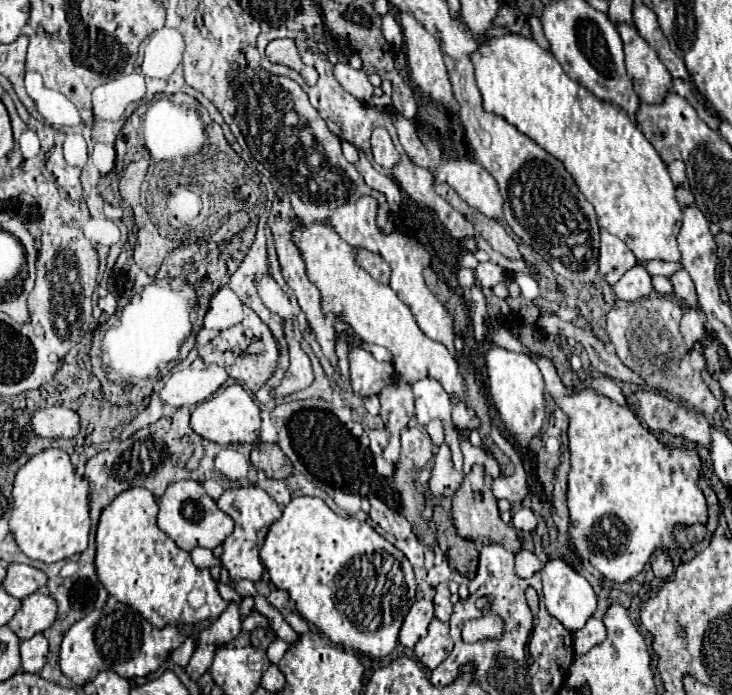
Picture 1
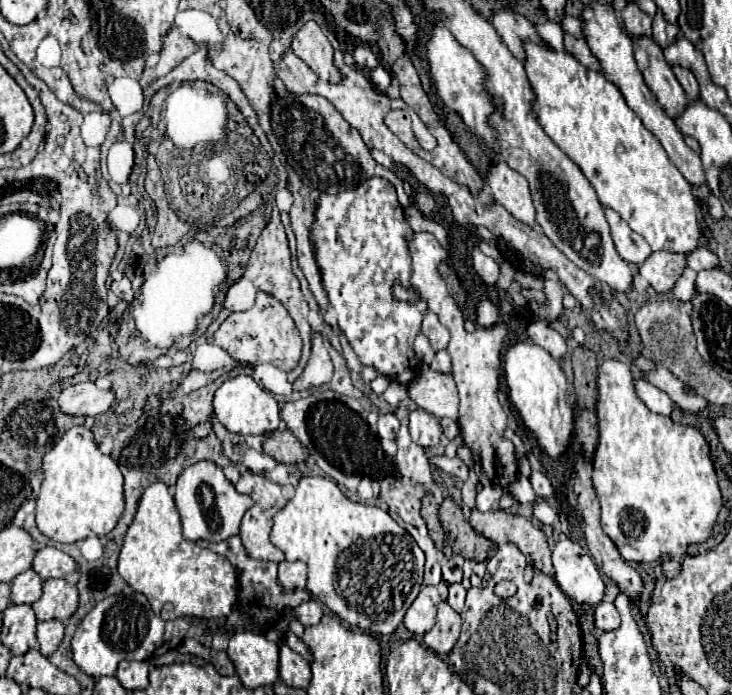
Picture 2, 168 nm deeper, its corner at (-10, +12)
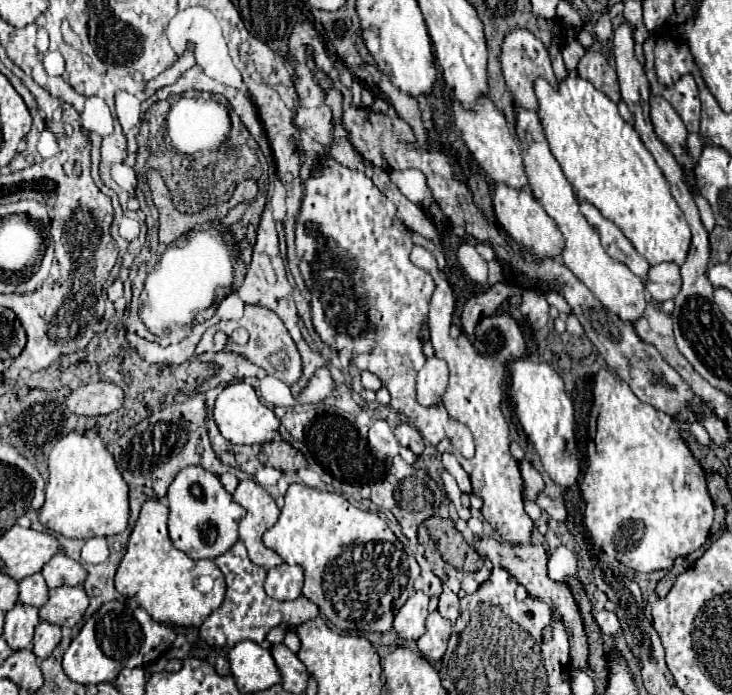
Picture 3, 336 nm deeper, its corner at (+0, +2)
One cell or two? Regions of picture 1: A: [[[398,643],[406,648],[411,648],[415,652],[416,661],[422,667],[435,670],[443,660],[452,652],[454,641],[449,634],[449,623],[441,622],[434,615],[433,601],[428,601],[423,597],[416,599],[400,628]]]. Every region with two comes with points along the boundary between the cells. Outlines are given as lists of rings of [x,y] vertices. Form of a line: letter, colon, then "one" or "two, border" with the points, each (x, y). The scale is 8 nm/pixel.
A: two, border (434, 616), (427, 626), (426, 634), (413, 646), (413, 649)

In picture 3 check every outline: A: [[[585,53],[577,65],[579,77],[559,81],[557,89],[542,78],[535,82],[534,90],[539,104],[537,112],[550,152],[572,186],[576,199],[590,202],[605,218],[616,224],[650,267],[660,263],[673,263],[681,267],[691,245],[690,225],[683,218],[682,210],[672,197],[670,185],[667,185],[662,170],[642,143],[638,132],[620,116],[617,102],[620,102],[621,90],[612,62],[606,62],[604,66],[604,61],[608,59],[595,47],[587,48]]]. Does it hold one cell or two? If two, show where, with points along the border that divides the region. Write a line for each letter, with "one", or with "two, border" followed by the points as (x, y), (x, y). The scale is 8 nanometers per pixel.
A: two, border (579, 77), (590, 81), (616, 103)

